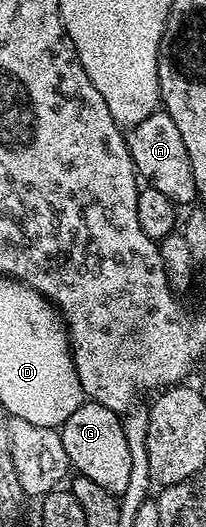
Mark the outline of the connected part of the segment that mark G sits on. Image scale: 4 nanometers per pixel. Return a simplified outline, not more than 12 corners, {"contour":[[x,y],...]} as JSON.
{"contour":[[83,401],[60,428],[70,465],[122,495],[131,457],[119,411]]}

